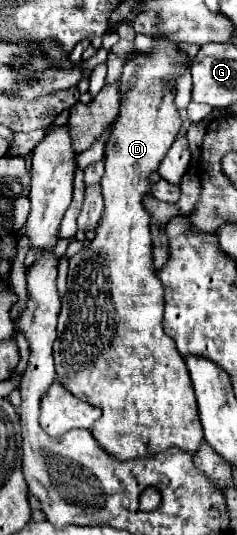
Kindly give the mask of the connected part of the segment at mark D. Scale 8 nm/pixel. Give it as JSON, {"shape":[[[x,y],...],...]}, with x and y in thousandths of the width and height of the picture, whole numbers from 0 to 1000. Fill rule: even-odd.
{"shape":[[[662,71],[654,90],[629,93],[629,101],[586,97],[561,116],[519,123],[511,209],[451,265],[443,325],[426,333],[443,396],[409,422],[401,449],[367,452],[342,471],[291,482],[291,538],[257,561],[241,636],[224,647],[241,710],[333,748],[367,748],[367,755],[401,755],[435,766],[426,781],[384,796],[384,811],[418,834],[494,860],[620,856],[722,837],[755,837],[764,845],[831,845],[857,826],[857,800],[840,793],[823,736],[806,725],[806,707],[789,703],[781,673],[679,609],[688,535],[637,493],[637,404],[595,385],[595,370],[637,351],[620,329],[671,314],[764,239],[730,176],[738,150],[772,127],[797,127],[797,108],[755,101],[747,82]]]}

